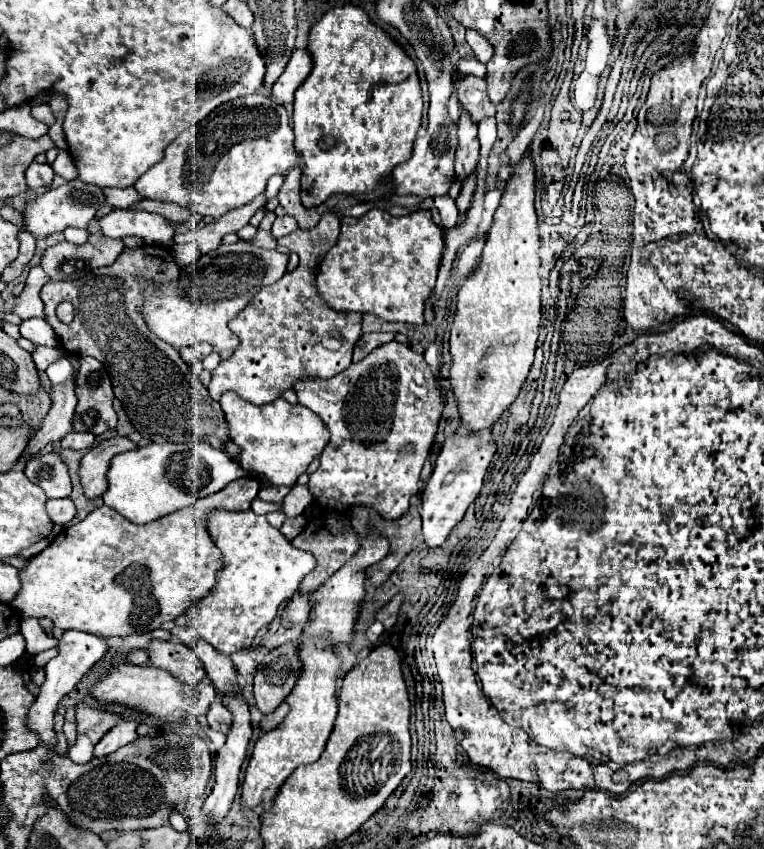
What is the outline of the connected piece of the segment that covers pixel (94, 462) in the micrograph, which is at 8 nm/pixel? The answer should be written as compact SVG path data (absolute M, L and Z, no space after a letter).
M110 438L98 446L94 446L80 462L80 482L88 498L98 498L106 492L106 472L110 470L112 456L120 452L128 452L138 448L130 438Z

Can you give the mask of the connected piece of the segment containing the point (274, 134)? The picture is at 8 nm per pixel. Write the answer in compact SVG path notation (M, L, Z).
M250 94L220 104L196 126L182 132L166 148L164 158L136 180L134 188L142 198L174 202L196 212L198 216L220 218L234 208L250 204L256 196L264 194L268 178L272 178L274 174L286 176L294 166L298 166L298 152L294 150L294 132L288 124L288 112L282 104L276 104L268 96Z

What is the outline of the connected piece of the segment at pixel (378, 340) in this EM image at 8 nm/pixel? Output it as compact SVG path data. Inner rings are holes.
M374 332L374 334L362 334L354 346L354 356L352 362L360 362L366 354L370 354L374 348L392 342L394 340L394 332Z

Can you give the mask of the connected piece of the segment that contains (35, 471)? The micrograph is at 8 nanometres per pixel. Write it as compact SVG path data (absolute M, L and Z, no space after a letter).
M44 454L30 460L24 472L30 482L46 492L48 498L66 498L72 492L68 468L56 454Z

